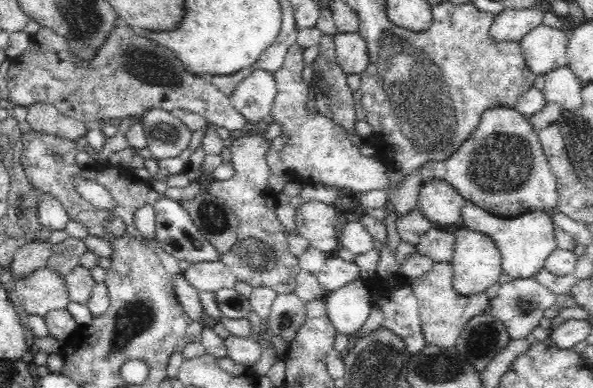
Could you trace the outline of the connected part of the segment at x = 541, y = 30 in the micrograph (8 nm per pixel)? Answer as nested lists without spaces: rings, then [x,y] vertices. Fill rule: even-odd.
[[[540,24],[519,39],[519,49],[527,69],[537,76],[566,66],[568,34],[560,28]]]

